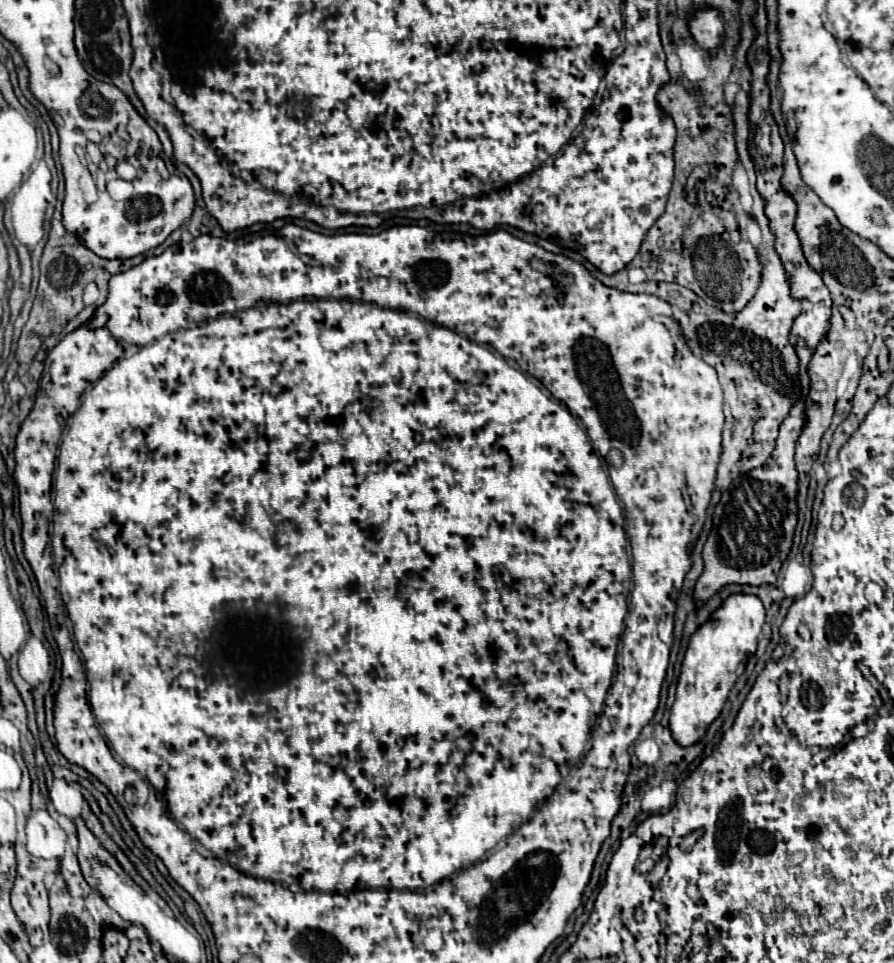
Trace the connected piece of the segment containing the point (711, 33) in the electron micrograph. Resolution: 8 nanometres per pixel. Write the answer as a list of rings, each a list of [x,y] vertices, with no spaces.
[[[715,9],[695,11],[689,17],[689,29],[697,45],[705,51],[715,51],[723,39],[723,19]]]

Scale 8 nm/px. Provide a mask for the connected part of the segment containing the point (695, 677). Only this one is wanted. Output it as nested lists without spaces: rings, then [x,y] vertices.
[[[731,595],[707,621],[701,625],[689,641],[689,649],[683,659],[677,695],[669,717],[669,729],[677,745],[689,747],[697,743],[719,717],[731,687],[745,671],[747,659],[757,649],[757,637],[765,623],[765,607],[755,595]]]

